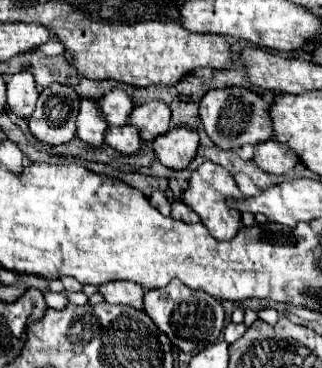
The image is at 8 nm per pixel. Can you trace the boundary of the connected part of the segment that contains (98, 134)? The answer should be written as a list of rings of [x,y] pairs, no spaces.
[[[81,98],[81,110],[77,116],[77,136],[91,146],[101,146],[105,142],[105,128],[107,122],[99,110],[99,104],[89,98]]]

